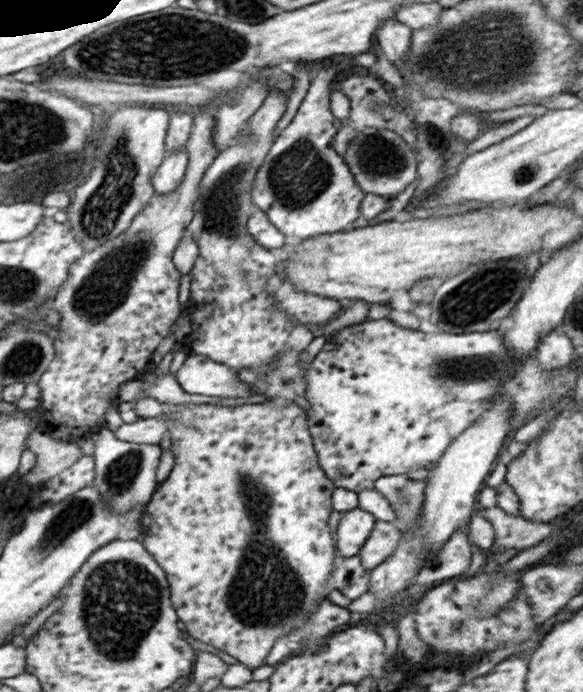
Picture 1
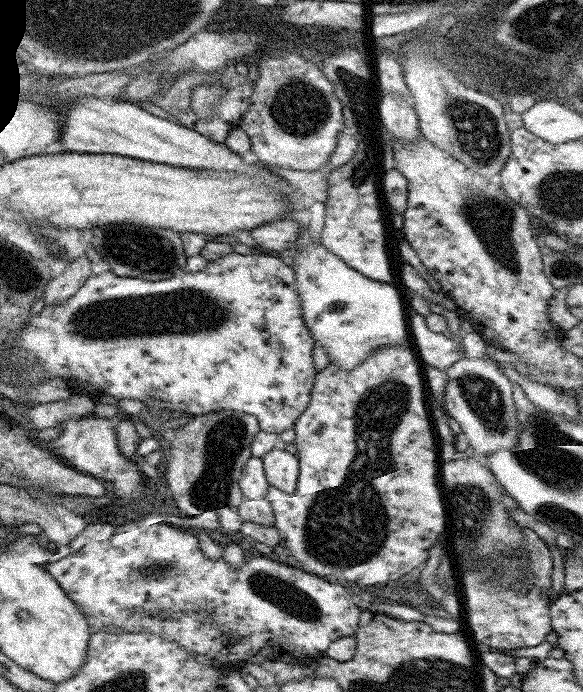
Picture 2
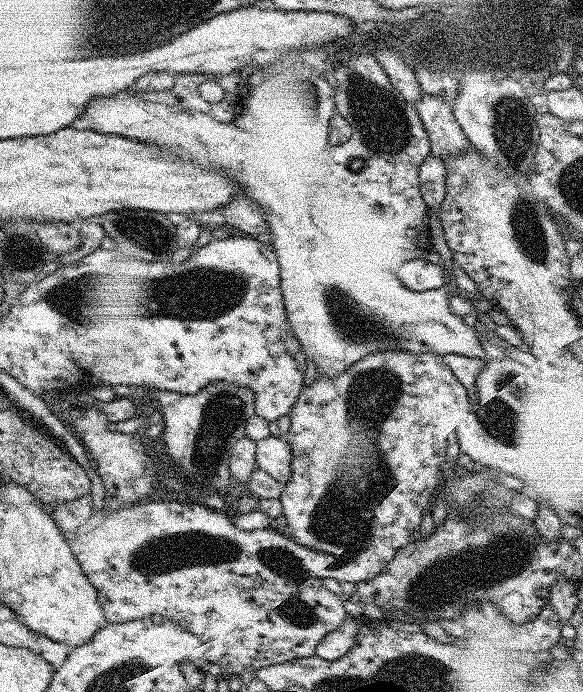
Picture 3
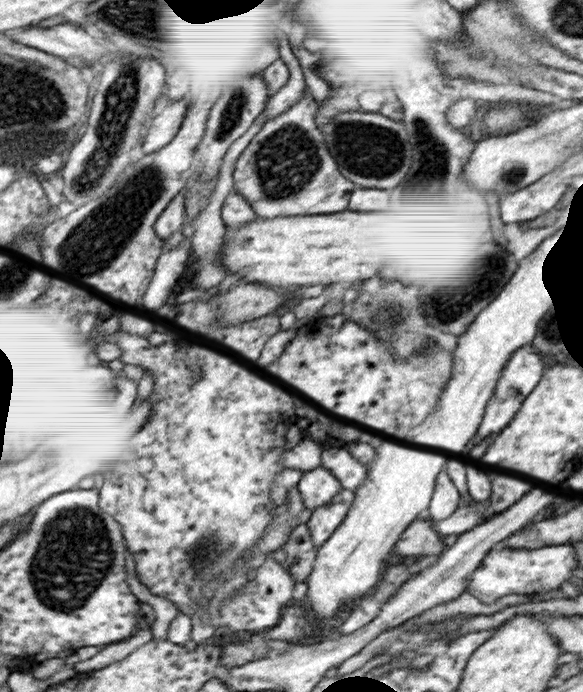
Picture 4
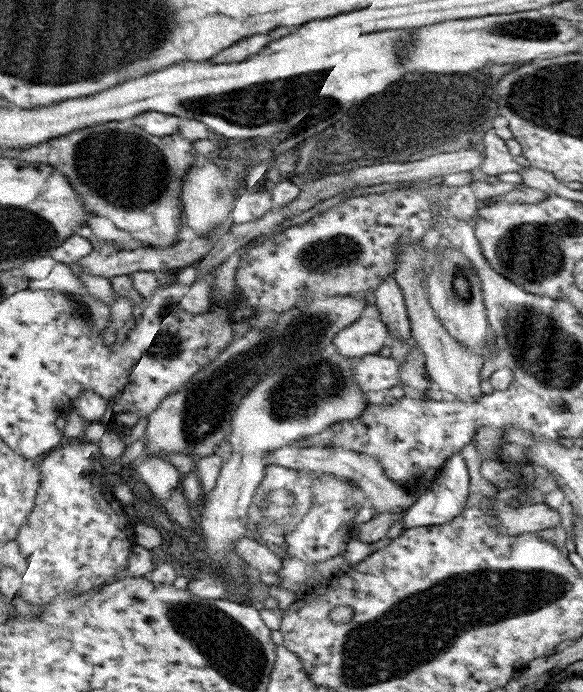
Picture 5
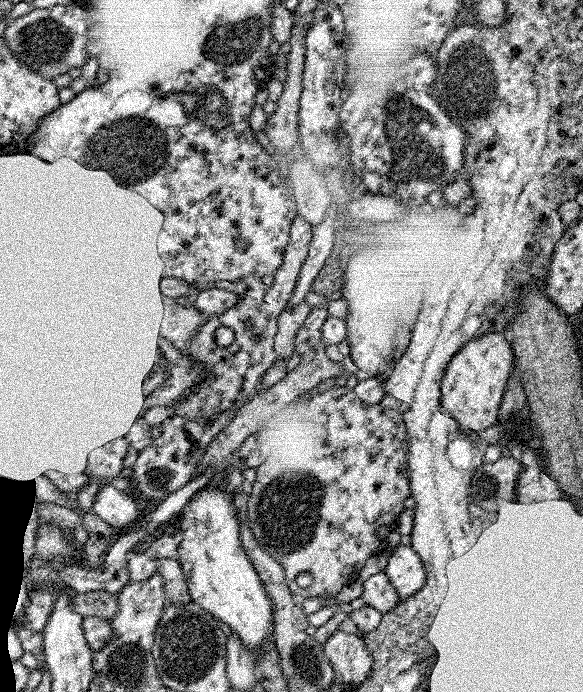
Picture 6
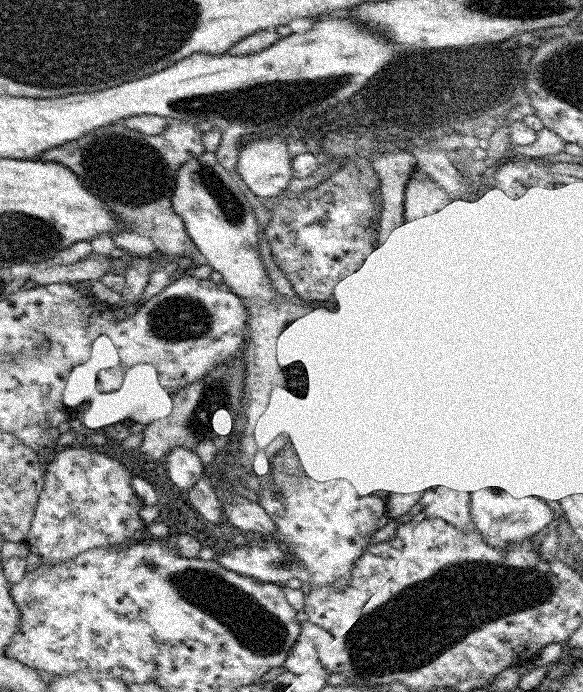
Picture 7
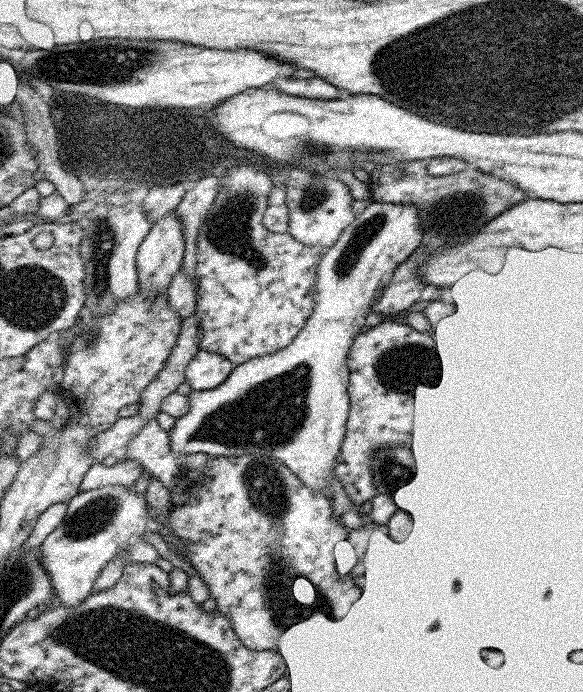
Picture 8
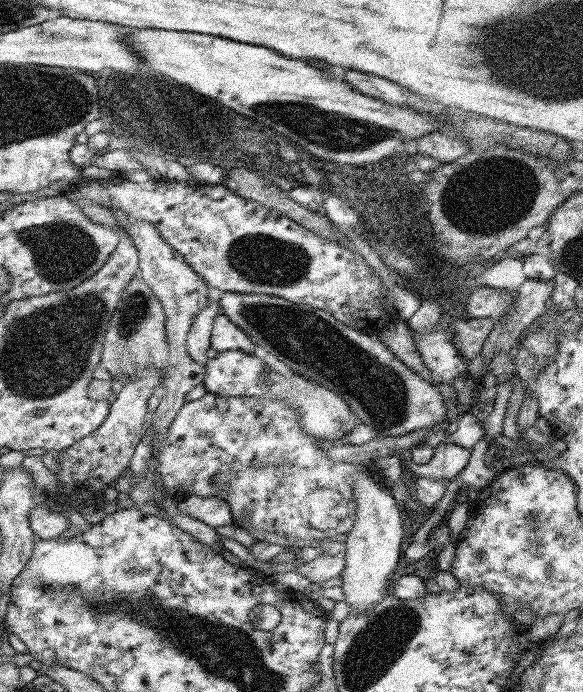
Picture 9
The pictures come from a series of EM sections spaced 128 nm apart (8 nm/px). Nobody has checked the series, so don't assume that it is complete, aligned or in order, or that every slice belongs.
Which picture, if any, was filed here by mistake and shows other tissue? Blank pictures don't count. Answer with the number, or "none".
6

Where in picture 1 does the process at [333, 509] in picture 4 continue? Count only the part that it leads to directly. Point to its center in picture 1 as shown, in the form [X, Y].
[385, 537]

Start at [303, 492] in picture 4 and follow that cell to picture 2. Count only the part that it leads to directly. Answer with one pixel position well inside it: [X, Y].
[282, 469]

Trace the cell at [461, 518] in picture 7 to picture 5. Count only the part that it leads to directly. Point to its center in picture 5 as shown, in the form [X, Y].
[445, 499]

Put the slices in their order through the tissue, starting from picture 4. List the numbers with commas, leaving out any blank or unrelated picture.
4, 1, 2, 3, 8, 7, 5, 9

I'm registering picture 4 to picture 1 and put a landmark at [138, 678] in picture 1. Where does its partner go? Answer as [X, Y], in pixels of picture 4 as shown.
[87, 629]

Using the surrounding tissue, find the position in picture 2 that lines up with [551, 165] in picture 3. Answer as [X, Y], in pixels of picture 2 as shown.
[522, 180]

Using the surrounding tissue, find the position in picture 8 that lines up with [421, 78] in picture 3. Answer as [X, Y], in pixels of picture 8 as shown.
[186, 174]

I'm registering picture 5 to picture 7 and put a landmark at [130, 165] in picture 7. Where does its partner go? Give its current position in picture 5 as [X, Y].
[130, 161]

